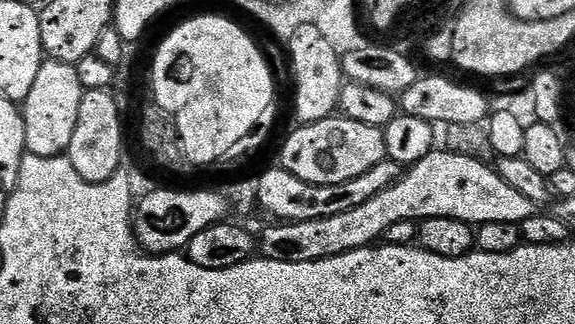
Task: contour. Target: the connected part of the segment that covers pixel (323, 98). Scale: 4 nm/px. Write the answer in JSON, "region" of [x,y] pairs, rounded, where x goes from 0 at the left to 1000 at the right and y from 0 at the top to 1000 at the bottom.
{"region":[[[550,77],[522,80],[501,130],[501,151],[504,194],[511,204],[511,343],[518,352],[517,377],[548,380],[576,364],[590,340],[598,265],[593,167],[588,167],[579,133],[557,102]]]}

